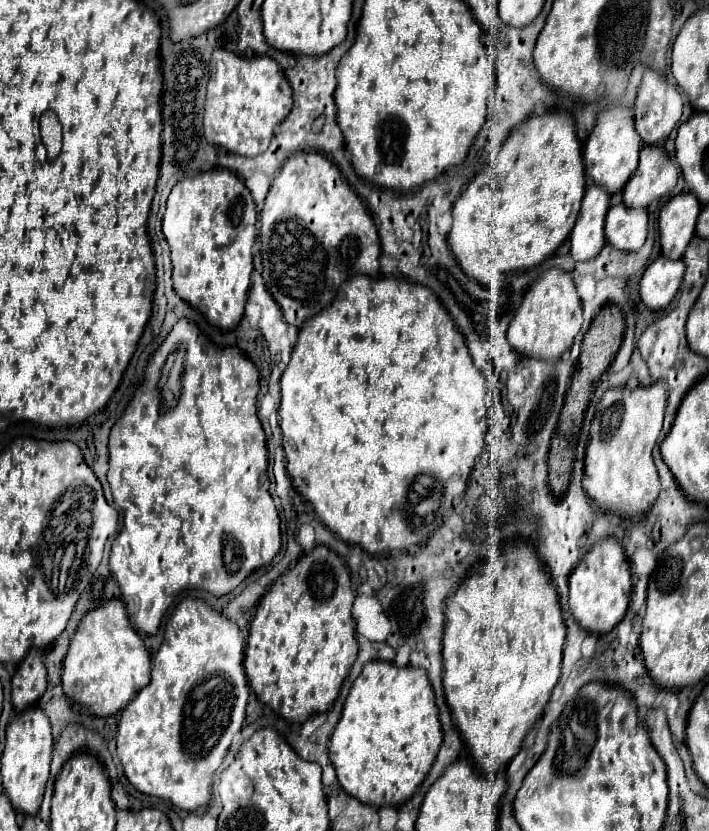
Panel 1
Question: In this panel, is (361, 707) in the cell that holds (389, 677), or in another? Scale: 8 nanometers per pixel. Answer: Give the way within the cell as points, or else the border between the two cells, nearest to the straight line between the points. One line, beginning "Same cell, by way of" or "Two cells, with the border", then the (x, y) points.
Same cell, by way of (381, 688)

